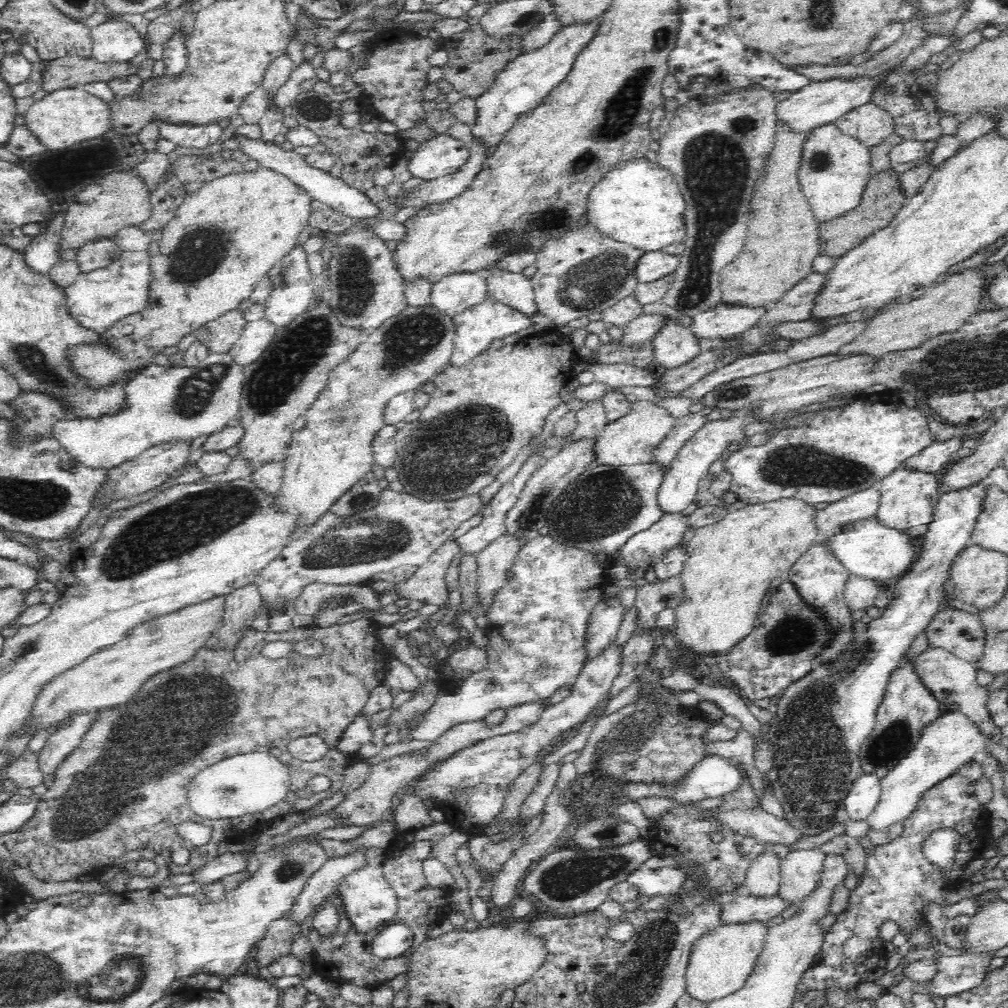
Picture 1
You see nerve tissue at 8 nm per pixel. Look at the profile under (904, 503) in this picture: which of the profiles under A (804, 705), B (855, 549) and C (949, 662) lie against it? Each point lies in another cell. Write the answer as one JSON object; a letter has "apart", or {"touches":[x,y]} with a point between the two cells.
{"A":{"touches":[932,515]},"B":{"touches":[897,528]},"C":"apart"}

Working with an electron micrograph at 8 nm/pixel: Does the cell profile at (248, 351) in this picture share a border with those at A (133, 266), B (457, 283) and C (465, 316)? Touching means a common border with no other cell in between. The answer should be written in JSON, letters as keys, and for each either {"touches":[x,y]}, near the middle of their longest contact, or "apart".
{"A":"apart","B":"apart","C":"apart"}

